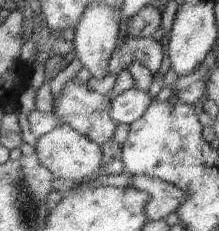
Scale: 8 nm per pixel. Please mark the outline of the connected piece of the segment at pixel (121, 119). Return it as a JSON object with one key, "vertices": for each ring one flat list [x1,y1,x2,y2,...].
{"vertices":[[131,88,110,101,109,115,117,125,131,125,146,112,151,100,152,96,147,92]]}

